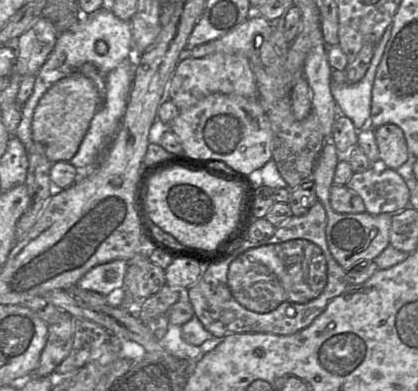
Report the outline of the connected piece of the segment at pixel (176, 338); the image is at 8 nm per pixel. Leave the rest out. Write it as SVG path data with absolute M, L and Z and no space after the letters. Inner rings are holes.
M169 324L166 334L159 341L163 348L175 358L195 364L204 354L215 348L222 341L222 338L214 337L201 345L191 345L183 340L180 325Z

